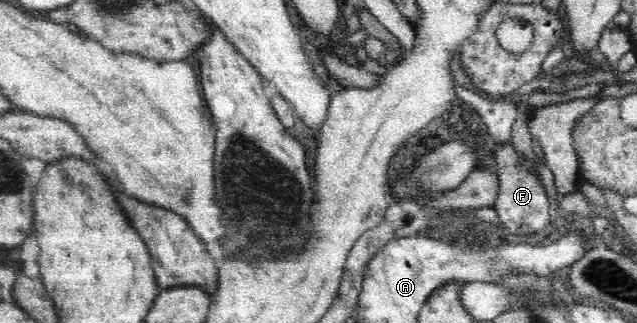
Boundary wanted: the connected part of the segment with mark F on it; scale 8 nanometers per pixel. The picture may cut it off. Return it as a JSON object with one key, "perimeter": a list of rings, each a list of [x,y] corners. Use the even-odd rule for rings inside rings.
{"perimeter":[[[509,140],[503,148],[495,150],[495,169],[499,177],[499,194],[493,209],[499,215],[500,226],[512,234],[529,235],[537,233],[550,224],[549,203],[545,186],[535,168],[525,160],[525,156],[515,149]]]}

